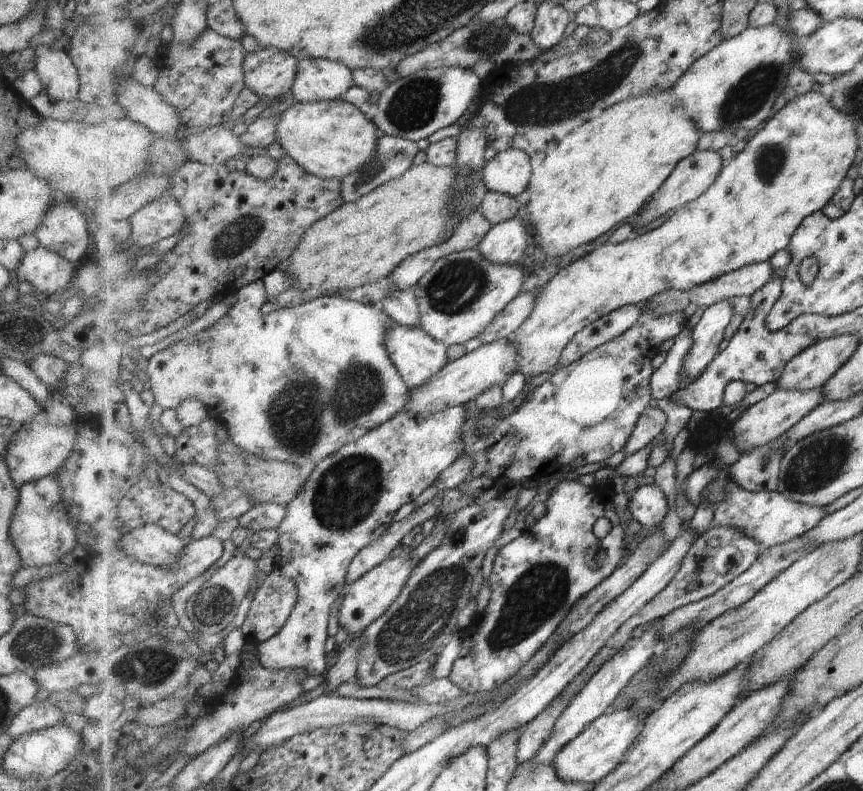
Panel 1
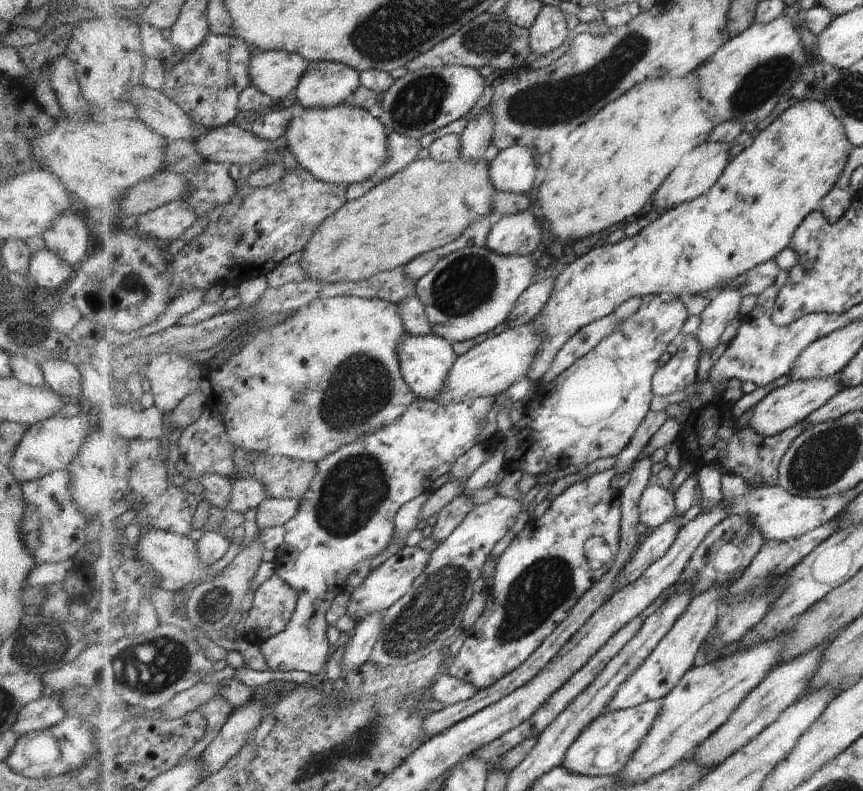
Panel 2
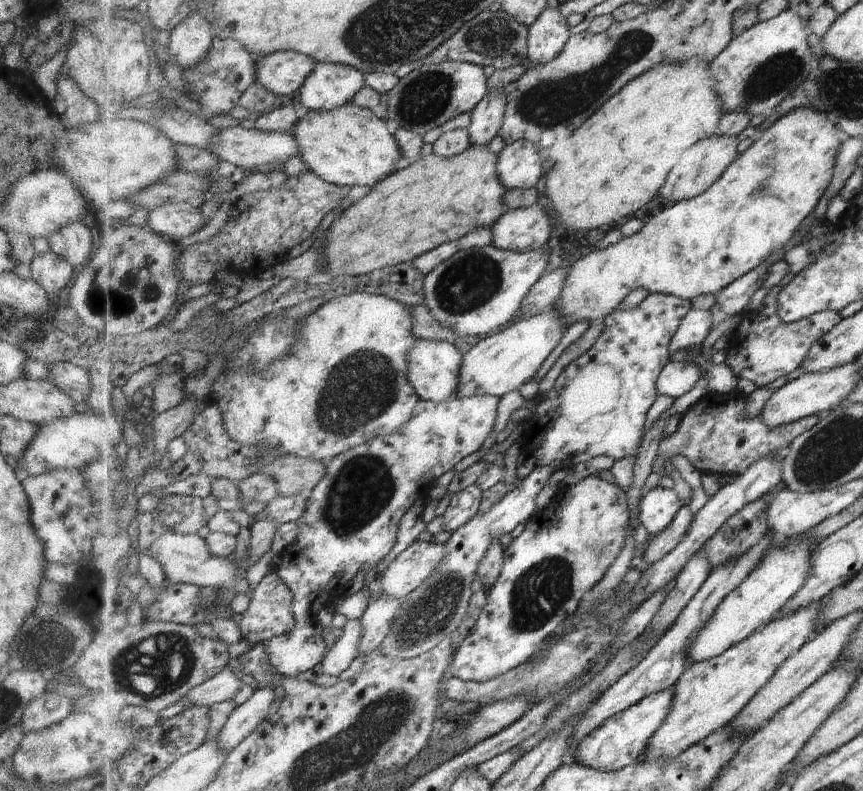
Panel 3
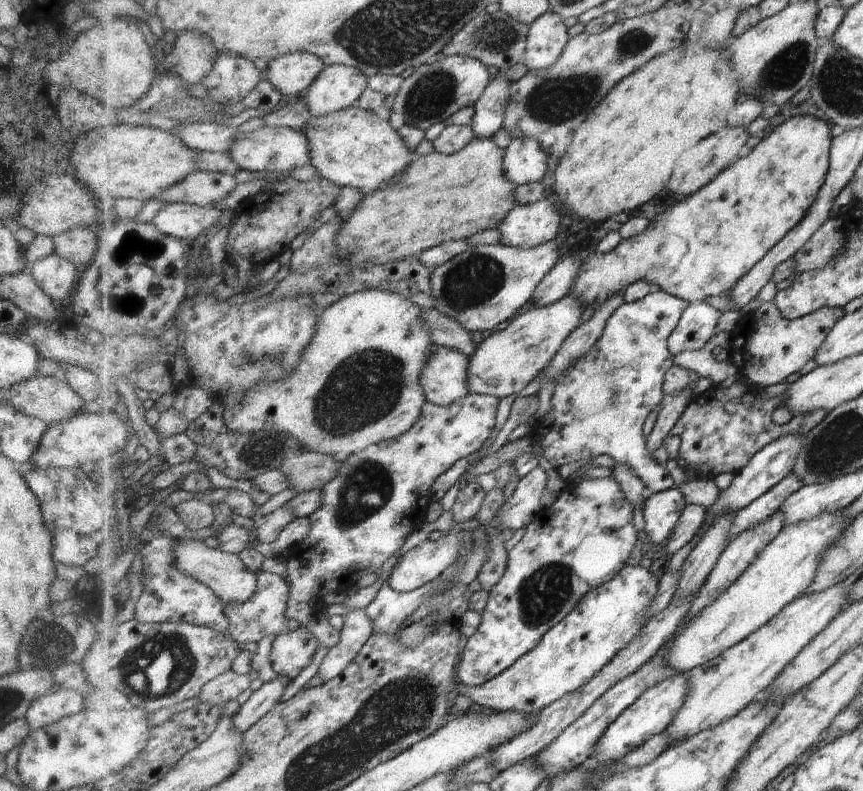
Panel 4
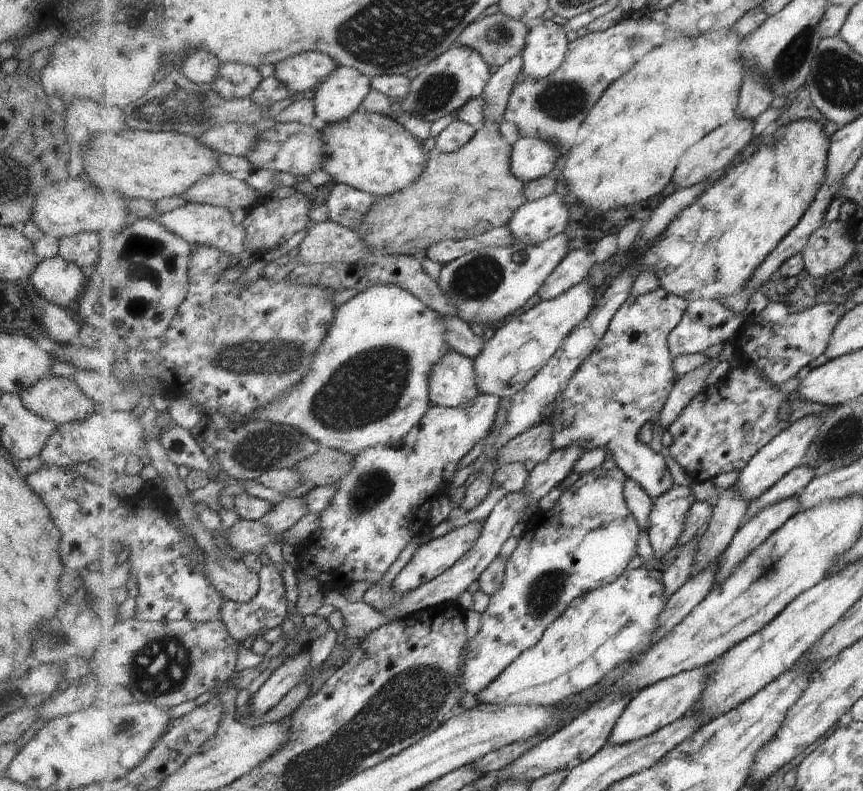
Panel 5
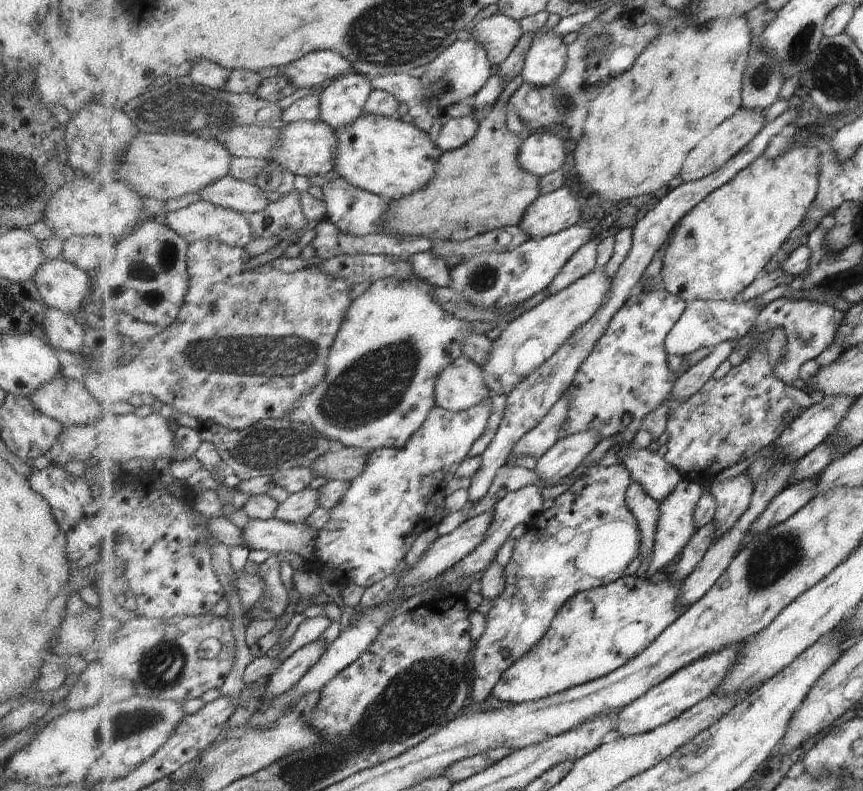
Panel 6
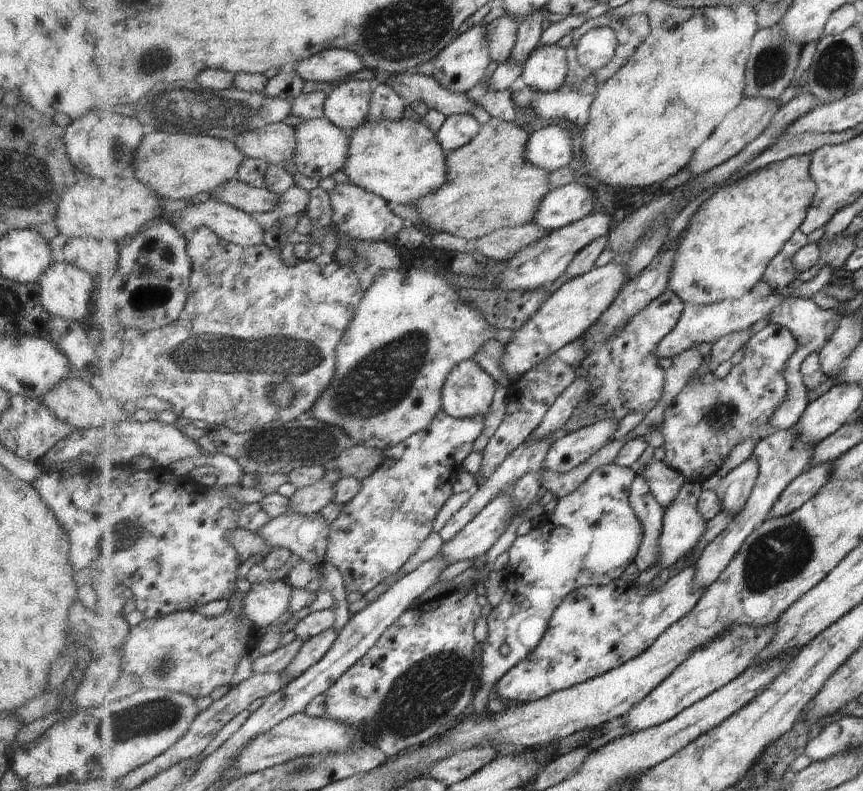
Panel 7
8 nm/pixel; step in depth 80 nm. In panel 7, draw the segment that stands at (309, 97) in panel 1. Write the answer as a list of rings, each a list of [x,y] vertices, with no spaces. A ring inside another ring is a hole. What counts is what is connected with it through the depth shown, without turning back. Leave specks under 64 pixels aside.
[[[348,78],[336,84],[328,94],[324,117],[346,133],[354,131],[368,120],[374,84]]]

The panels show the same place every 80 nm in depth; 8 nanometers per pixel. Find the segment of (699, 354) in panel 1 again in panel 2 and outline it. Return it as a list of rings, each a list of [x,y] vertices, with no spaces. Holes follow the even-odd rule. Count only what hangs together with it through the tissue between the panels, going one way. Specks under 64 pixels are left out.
[[[740,287],[723,288],[701,312],[702,323],[696,337],[702,350],[715,350],[721,342],[721,334],[727,331],[727,324],[740,316]]]

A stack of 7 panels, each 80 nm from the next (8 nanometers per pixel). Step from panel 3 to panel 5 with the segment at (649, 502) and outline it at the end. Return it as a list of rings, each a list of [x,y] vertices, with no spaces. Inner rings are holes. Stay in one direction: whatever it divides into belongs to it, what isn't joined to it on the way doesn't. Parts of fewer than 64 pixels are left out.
[[[675,485],[669,492],[652,499],[648,536],[653,548],[654,561],[678,546],[684,533],[690,506],[697,502],[689,486]]]

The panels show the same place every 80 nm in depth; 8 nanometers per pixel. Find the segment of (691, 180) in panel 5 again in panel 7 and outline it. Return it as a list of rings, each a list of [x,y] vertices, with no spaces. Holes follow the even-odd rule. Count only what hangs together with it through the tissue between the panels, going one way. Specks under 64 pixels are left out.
[[[743,99],[735,111],[731,111],[719,128],[707,139],[692,156],[687,168],[695,177],[709,172],[712,168],[725,164],[742,150],[749,146],[758,136],[761,136],[765,129],[772,123],[772,118],[781,107],[777,106],[777,101],[767,99]]]

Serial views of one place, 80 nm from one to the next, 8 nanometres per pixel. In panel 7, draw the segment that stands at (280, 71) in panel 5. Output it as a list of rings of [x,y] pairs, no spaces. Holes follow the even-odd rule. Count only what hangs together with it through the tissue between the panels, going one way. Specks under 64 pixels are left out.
[[[347,49],[321,51],[294,66],[295,72],[299,73],[304,81],[313,80],[313,82],[328,82],[330,84],[344,82],[348,78],[351,78],[352,74],[363,70],[363,68],[366,68],[366,66],[364,65],[364,61],[361,60],[360,55]]]

